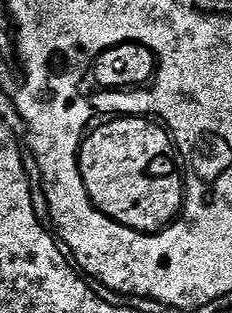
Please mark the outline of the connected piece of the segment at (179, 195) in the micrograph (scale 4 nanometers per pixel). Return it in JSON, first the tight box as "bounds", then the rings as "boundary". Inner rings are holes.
{"bounds":[73,87,193,239],"boundary":[[[97,87],[97,107],[93,107],[93,115],[85,119],[85,127],[81,127],[81,135],[77,135],[77,151],[73,151],[73,167],[77,167],[77,179],[81,179],[81,191],[85,191],[85,203],[93,207],[93,215],[101,215],[105,223],[113,223],[113,227],[121,227],[121,231],[129,231],[129,235],[137,235],[137,239],[161,239],[161,235],[169,235],[173,227],[181,227],[185,219],[189,219],[189,191],[193,191],[193,163],[189,163],[189,155],[185,155],[185,147],[181,147],[181,139],[177,139],[177,131],[173,131],[173,123],[161,115],[161,111],[105,111],[101,103],[109,99],[109,87]]]}

